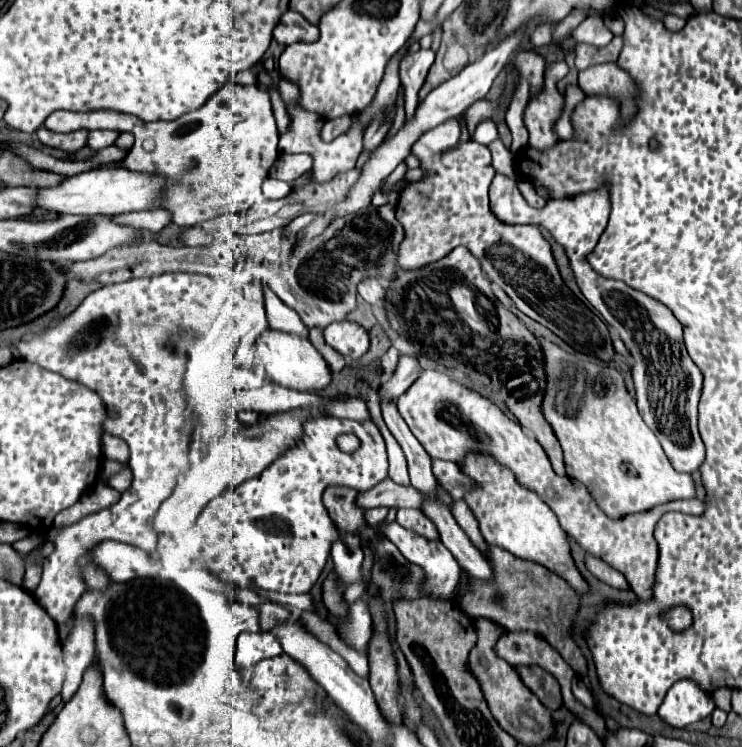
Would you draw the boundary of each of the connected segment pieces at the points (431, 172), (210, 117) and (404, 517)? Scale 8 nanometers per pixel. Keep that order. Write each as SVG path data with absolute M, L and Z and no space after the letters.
M452 117L452 119L444 121L442 125L438 125L436 129L422 133L420 139L416 141L416 145L412 147L412 153L422 161L420 167L426 169L428 175L426 175L426 179L412 183L406 189L402 189L402 195L398 201L396 217L404 225L404 231L406 231L406 237L404 237L400 251L398 251L398 265L402 269L408 269L408 271L420 269L424 265L440 261L454 247L466 245L472 251L472 255L482 261L482 269L486 271L488 279L492 283L498 283L510 295L510 299L516 303L516 307L522 313L526 313L534 321L548 327L552 333L556 333L560 339L564 339L576 351L596 355L600 361L606 361L606 363L612 361L616 351L614 351L612 337L610 337L606 321L596 311L592 311L588 305L584 305L566 287L564 279L560 277L558 265L554 261L552 247L542 237L540 229L536 225L504 225L492 215L492 211L488 207L488 187L490 187L496 171L492 167L490 149L476 143L476 141L460 143L460 131L462 131L460 119Z
M258 83L224 85L204 107L176 121L156 121L148 125L128 113L112 113L112 109L96 109L92 113L68 113L60 109L52 113L44 125L58 133L70 133L80 127L88 131L114 129L134 133L134 149L130 149L122 167L166 175L172 187L164 199L164 209L168 209L172 221L182 227L248 209L262 197L262 183L279 155L279 133L270 93Z
M398 509L396 521L402 527L406 527L418 535L424 535L426 539L434 539L434 541L440 539L436 525L432 525L432 521L428 517L424 517L424 513L418 509Z

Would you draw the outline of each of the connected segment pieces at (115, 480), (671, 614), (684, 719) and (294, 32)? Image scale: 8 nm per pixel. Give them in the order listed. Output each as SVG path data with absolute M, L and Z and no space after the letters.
M120 471L116 473L108 483L118 489L118 491L126 491L130 487L130 481L132 481L132 471Z
M678 605L670 611L664 611L662 617L672 631L686 631L692 625L692 611L688 611L686 605Z
M680 679L670 687L658 715L672 727L686 727L708 717L714 707L712 695L700 689L700 685L696 685L692 679Z
M286 11L276 29L274 29L274 39L282 45L292 45L298 41L316 41L318 39L318 27L308 23L300 13L296 11Z

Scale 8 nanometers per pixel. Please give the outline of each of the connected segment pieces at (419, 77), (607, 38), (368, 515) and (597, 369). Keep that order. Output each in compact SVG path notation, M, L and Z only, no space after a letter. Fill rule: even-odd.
M418 49L416 53L406 51L400 59L400 81L404 85L404 89L408 89L408 107L414 107L416 103L416 93L420 91L428 69L434 63L434 51L432 49Z
M590 15L586 17L572 33L572 37L578 43L588 43L588 45L596 45L596 47L604 47L612 41L612 31L606 27L602 15Z
M378 507L378 509L367 510L365 512L366 523L371 527L376 526L380 519L384 519L384 517L386 517L386 513L388 512L388 507ZM378 511L382 511L382 513L378 513Z
M586 363L584 401L570 413L556 411L562 371L564 369L550 371L542 411L562 445L568 477L584 483L608 517L620 519L628 513L648 511L660 503L696 497L692 475L672 469L660 441L640 417L636 399L628 393L622 375L614 367Z

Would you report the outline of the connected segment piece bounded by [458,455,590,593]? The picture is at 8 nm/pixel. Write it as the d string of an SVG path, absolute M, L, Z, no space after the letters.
M468 455L458 465L478 483L478 487L466 495L466 503L478 519L480 531L490 545L502 547L518 559L544 565L546 569L564 577L578 593L586 593L590 589L570 555L572 549L566 531L560 527L552 509L536 493L518 485L510 469L502 469L488 455Z

